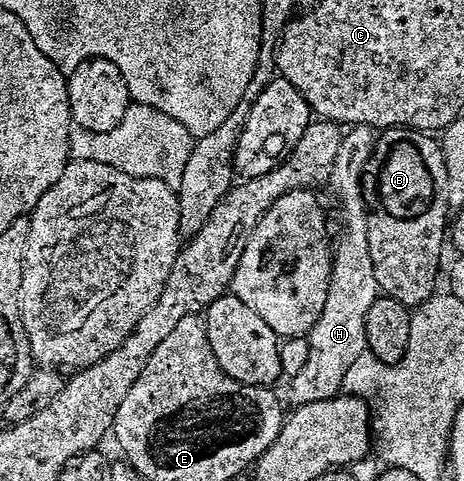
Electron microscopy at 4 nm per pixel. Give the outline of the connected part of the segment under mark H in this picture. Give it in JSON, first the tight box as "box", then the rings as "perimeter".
{"box":[289,124,380,405],"perimeter":[[[356,124],[347,127],[342,133],[340,150],[336,150],[336,162],[334,169],[330,172],[329,183],[334,184],[338,196],[342,199],[342,224],[346,229],[342,237],[336,240],[336,247],[332,252],[332,263],[330,265],[330,281],[328,282],[328,294],[324,298],[324,308],[320,310],[320,316],[311,326],[308,339],[308,358],[301,367],[300,372],[289,377],[290,396],[295,405],[327,400],[339,395],[343,391],[342,383],[344,374],[348,374],[348,366],[360,358],[360,354],[367,351],[366,347],[366,319],[368,310],[372,310],[372,302],[377,300],[380,289],[376,282],[376,270],[372,270],[372,256],[368,254],[368,224],[366,222],[366,203],[362,198],[362,167],[366,165],[376,139],[375,129],[366,124]]]}

